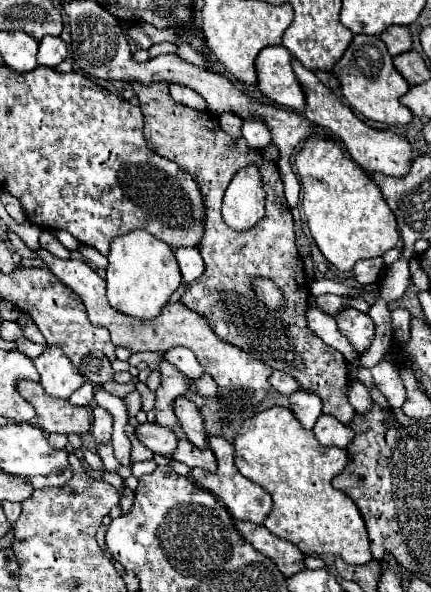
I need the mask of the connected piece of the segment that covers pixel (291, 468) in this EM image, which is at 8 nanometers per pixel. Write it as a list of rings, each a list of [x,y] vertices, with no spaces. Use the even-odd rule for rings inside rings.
[[[273,406],[245,420],[235,438],[237,470],[251,482],[263,486],[273,498],[273,510],[265,520],[265,528],[277,538],[293,542],[303,554],[333,554],[333,556],[341,556],[351,566],[363,566],[371,562],[369,536],[365,530],[363,516],[347,494],[331,486],[331,480],[339,476],[339,472],[347,466],[347,462],[349,456],[345,448],[323,448],[315,440],[313,430],[303,428],[299,420],[295,420],[295,414],[283,406]]]

